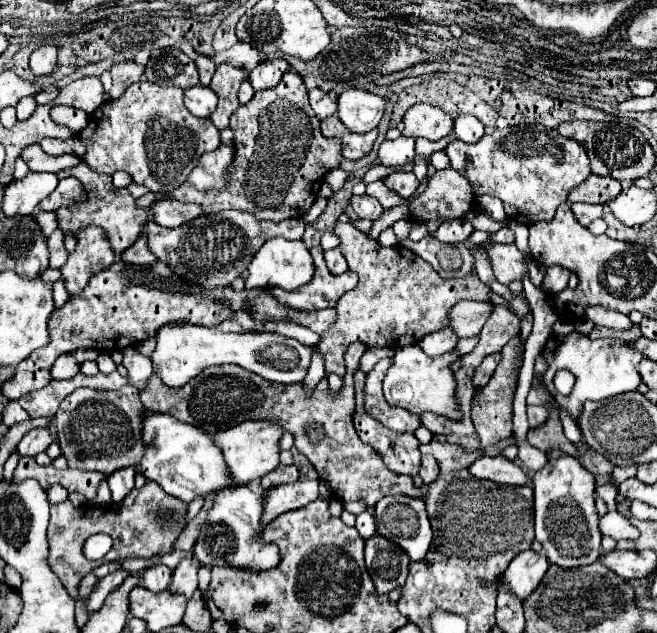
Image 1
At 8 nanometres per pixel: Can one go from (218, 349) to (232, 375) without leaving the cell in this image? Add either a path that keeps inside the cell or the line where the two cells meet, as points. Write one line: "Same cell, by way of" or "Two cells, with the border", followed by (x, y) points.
Two cells, with the border (177, 387), (183, 387), (190, 379), (201, 374), (208, 367), (223, 364), (236, 364), (252, 373), (258, 374), (266, 381), (286, 384)

